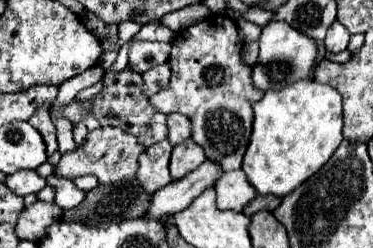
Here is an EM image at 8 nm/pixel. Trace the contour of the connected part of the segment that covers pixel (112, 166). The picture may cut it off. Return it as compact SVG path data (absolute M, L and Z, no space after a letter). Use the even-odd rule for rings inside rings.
M97 128L87 134L85 142L77 146L73 152L67 152L61 156L59 164L55 166L57 178L75 180L83 174L97 176L99 184L117 184L129 178L135 178L139 170L139 156L145 152L145 146L139 144L137 136L121 130L121 128Z

